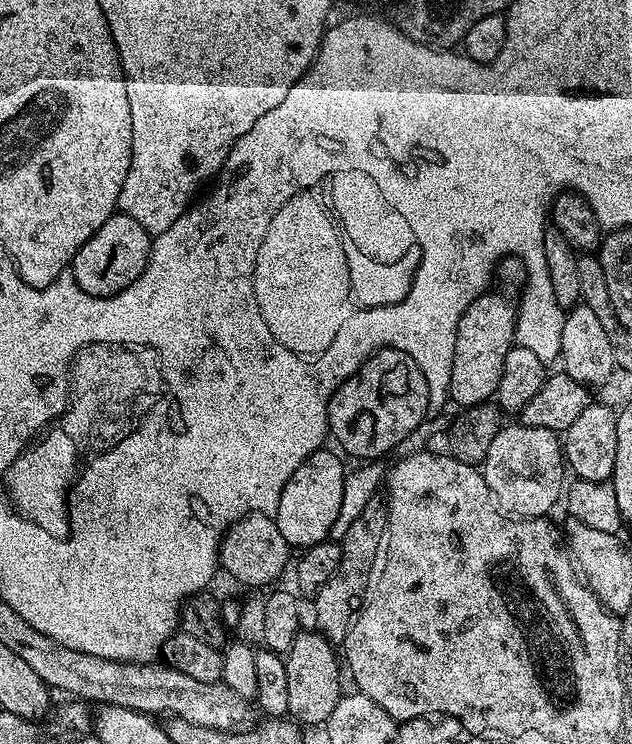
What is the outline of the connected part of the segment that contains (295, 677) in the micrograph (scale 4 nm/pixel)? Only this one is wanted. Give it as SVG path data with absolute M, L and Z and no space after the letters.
M301 630L294 638L292 648L286 654L284 665L286 666L286 683L288 683L290 706L288 707L288 716L293 721L299 722L301 725L318 724L323 725L328 721L330 714L342 697L342 690L340 690L340 668L342 672L342 660L334 649L333 641L326 639L320 635L319 631Z

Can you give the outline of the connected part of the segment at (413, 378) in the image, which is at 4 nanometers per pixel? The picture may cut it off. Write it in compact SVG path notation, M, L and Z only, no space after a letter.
M380 348L328 403L328 431L340 443L341 453L349 452L360 462L379 461L388 456L429 415L426 378L402 350Z

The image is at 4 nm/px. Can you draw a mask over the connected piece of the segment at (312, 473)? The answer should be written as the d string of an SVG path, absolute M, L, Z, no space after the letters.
M323 448L311 455L291 475L283 487L282 497L278 500L278 510L274 514L274 519L282 537L292 548L309 548L323 543L329 537L339 515L346 468L342 466L342 458L335 451L332 453L329 450Z

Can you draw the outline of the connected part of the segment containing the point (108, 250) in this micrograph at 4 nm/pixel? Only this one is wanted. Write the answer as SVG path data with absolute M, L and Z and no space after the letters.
M117 214L111 216L102 226L97 234L102 234L102 254L104 260L96 260L96 242L90 238L78 254L72 256L70 271L76 280L76 285L82 289L87 296L114 296L116 293L128 288L132 282L141 276L148 265L148 256L152 252L153 237L134 218Z

